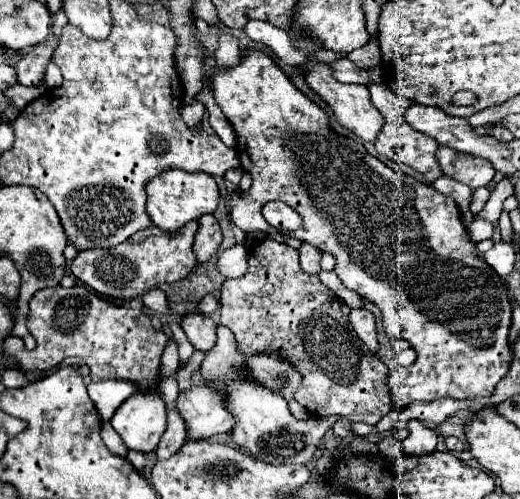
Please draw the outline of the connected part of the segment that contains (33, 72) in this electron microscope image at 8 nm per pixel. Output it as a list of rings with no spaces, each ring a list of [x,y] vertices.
[[[50,35],[46,41],[34,45],[30,53],[22,55],[20,61],[16,63],[18,83],[22,83],[22,85],[38,85],[56,47],[58,47],[58,37]]]

